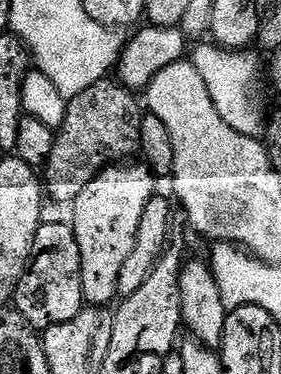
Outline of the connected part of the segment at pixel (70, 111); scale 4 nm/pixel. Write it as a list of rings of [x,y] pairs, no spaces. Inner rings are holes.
[[[115,78],[97,82],[68,100],[65,120],[55,132],[55,145],[45,165],[46,195],[59,204],[74,205],[81,190],[104,168],[138,157],[144,115],[140,97]]]

